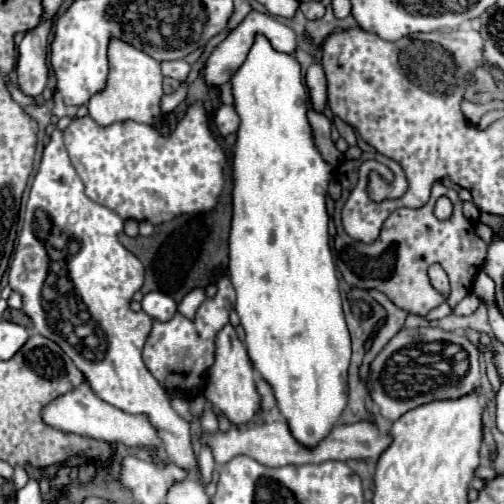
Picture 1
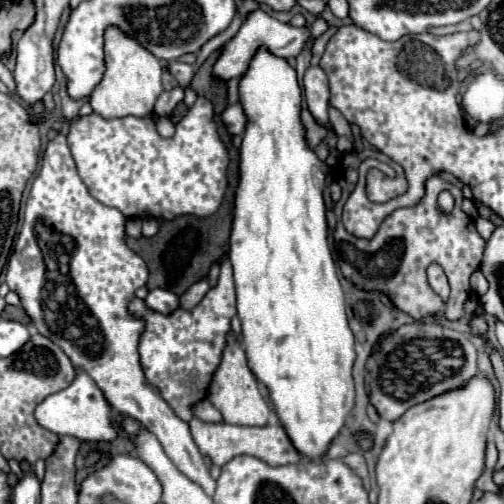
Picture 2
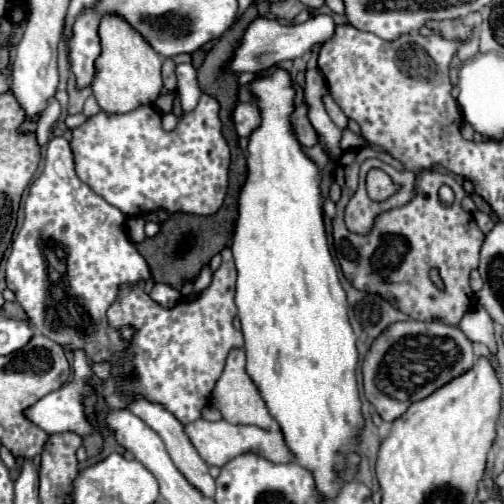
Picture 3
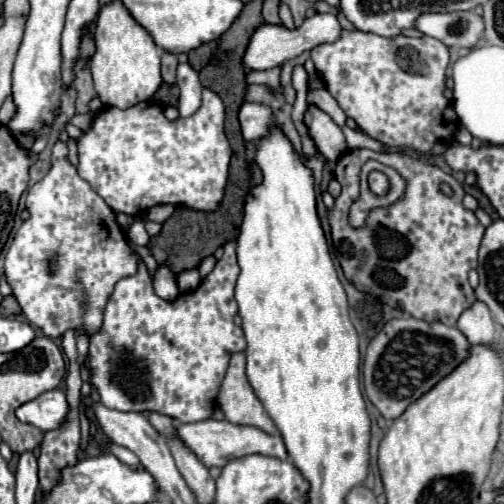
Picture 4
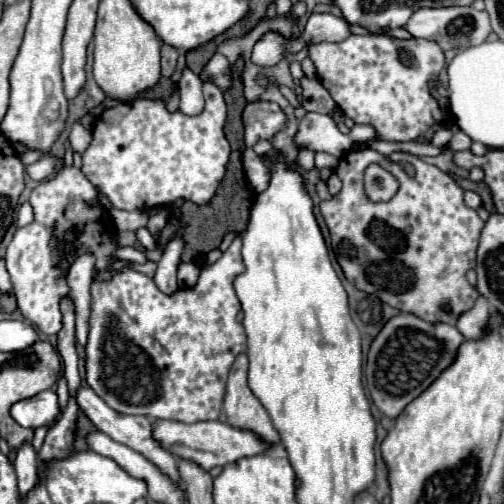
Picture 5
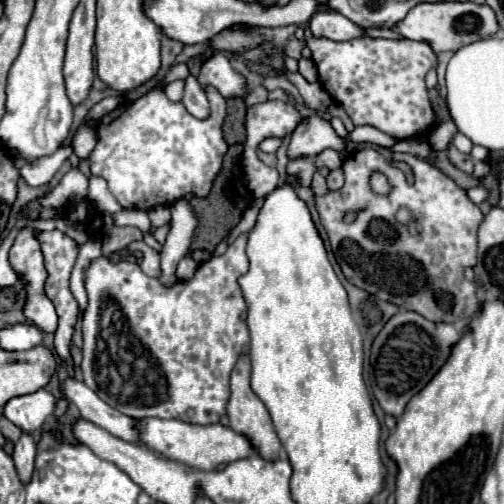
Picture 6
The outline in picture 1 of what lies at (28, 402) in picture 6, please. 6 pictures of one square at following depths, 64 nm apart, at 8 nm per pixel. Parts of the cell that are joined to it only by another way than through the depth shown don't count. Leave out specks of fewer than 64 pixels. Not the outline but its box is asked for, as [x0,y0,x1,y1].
[42,382,160,446]

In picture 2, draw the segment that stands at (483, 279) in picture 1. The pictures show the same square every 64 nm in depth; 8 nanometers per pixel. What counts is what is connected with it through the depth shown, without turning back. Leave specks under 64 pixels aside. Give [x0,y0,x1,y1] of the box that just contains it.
[470,270,488,296]

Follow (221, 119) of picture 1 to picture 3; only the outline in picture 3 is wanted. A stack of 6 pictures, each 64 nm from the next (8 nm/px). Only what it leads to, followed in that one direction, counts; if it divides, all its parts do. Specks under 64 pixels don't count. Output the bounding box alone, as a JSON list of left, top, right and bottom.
[232,104,260,138]

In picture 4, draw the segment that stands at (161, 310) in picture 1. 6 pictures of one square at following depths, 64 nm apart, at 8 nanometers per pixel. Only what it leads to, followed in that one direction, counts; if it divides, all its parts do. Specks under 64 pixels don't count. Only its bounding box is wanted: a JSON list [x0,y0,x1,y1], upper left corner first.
[154,264,180,300]

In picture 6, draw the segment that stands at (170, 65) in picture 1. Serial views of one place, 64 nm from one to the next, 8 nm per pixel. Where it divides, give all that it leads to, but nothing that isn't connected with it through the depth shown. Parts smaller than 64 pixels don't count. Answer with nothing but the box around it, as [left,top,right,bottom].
[182,76,210,120]

